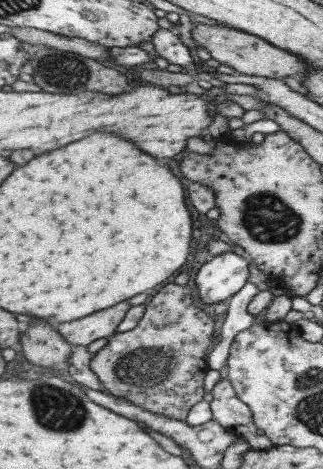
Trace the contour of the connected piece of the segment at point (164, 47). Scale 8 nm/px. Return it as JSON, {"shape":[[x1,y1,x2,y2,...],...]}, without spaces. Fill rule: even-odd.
{"shape":[[161,28,154,35,152,43,162,64,178,65,187,73,194,68,194,58,190,54,190,48,171,29]]}

